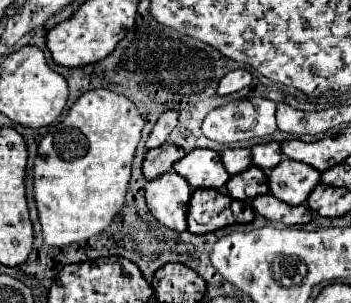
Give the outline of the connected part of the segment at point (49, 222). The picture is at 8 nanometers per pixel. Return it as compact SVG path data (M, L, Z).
M91 90L83 94L71 106L69 114L47 132L39 144L39 154L33 168L35 200L45 244L67 246L73 242L89 240L91 236L107 230L107 226L125 206L127 184L131 180L131 164L135 158L135 148L141 140L141 130L143 118L129 98L111 90Z

